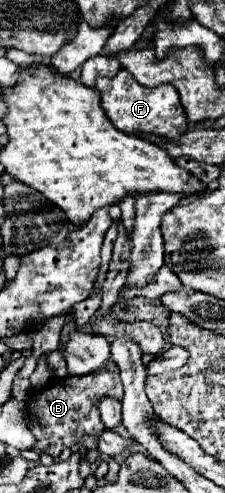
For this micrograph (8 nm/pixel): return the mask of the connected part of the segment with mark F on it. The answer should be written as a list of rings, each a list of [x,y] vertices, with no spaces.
[[[120,70],[112,80],[106,90],[100,92],[102,96],[102,108],[106,116],[112,120],[112,124],[128,134],[138,134],[138,132],[154,132],[160,136],[176,138],[184,128],[188,128],[188,118],[186,112],[180,104],[178,90],[172,84],[162,84],[156,88],[146,88],[138,84],[126,70]]]

